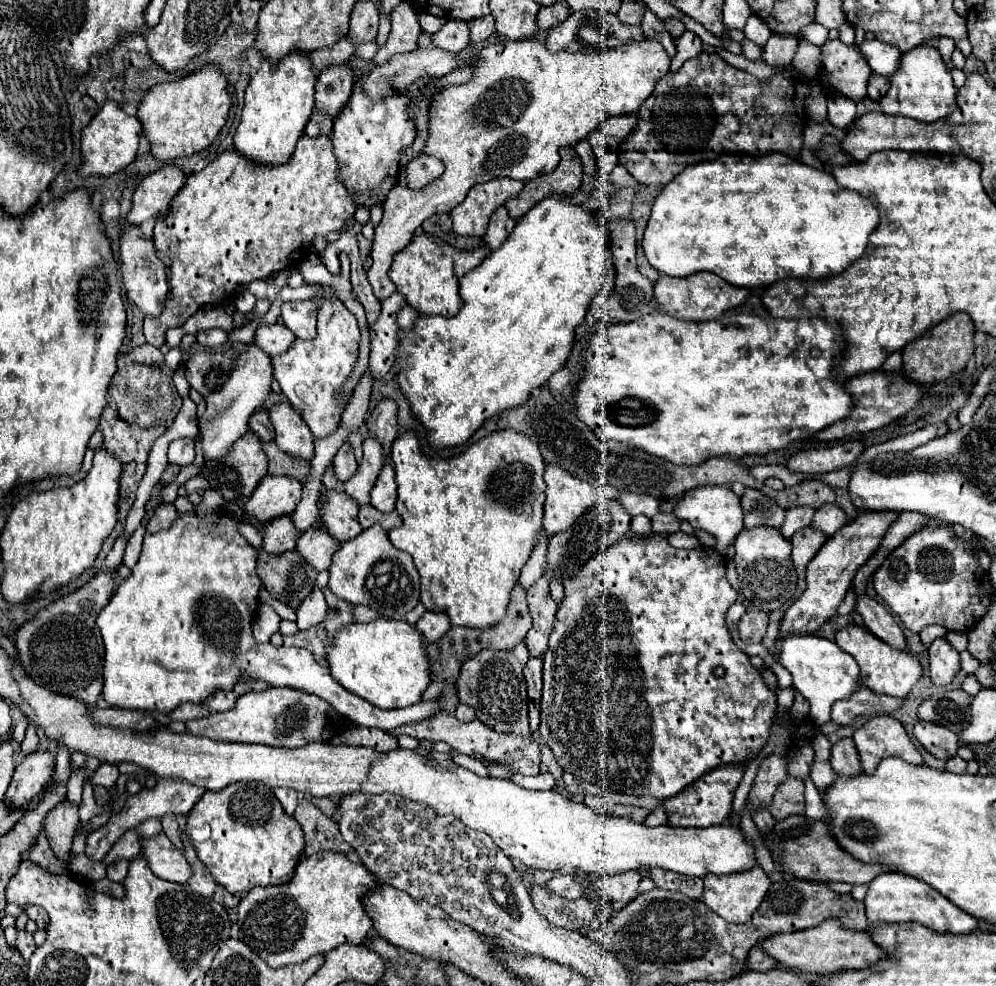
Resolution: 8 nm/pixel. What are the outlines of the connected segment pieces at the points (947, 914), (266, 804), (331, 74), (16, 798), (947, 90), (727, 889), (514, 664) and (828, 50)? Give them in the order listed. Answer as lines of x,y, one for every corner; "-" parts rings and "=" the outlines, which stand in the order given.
881,873
869,883
869,891
865,895
865,911
869,923
901,923
901,921
915,921
939,933
955,933
965,935
977,929
977,919
963,909
955,907
949,899
939,895
931,885
903,875
903,873
=
235,783
221,791
205,791
203,799
197,801
197,805
191,809
187,817
187,827
211,827
211,837
203,843
193,843
197,857
203,861
203,865
209,869
213,879
225,887
233,895
243,895
251,891
257,885
283,885
293,877
295,865
303,853
303,831
299,823
295,823
293,817
289,817
277,797
273,795
273,789
263,783
=
333,65
317,77
315,85
315,109
323,111
331,119
347,105
353,93
353,73
347,65
=
33,751
25,755
17,767
13,781
7,789
7,799
13,805
31,801
51,781
55,771
55,757
49,751
=
915,47
903,53
903,63
899,71
891,77
891,87
887,95
879,101
883,113
903,115
925,123
935,123
951,115
957,107
957,89
953,85
951,73
947,71
939,51
935,47
=
753,867
751,871
743,873
731,873
731,875
707,875
705,879
705,891
703,891
703,903
711,907
719,917
731,923
747,923
755,909
761,905
771,881
763,873
761,867
=
519,643
515,651
479,651
473,659
463,663
459,675
459,701
469,705
475,711
477,719
489,725
499,733
529,735
529,717
527,717
527,685
523,679
523,667
529,659
525,643
=
827,41
823,47
823,71
821,83
825,89
837,91
847,99
859,103
867,97
867,81
871,77
871,67
863,59
857,45
845,45
843,41

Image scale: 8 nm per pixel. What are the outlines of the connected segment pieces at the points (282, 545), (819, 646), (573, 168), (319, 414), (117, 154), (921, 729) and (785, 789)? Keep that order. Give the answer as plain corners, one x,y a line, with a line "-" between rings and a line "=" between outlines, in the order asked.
289,517
273,519
263,531
263,549
271,555
283,555
295,549
297,537
299,533
=
787,635
781,643
777,661
791,673
793,687
811,703
811,719
823,725
829,721
829,709
835,701
847,699
859,685
859,667
851,655
841,651
833,641
817,635
=
573,147
559,149
561,161
557,169
551,175
541,175
525,183
523,191
505,203
509,215
513,219
521,219
531,207
535,207
539,201
551,197
551,195
565,195
571,197
579,191
583,181
583,169
581,159
575,153
=
327,297
319,305
317,337
313,341
297,339
291,351
273,357
275,379
279,381
285,399
311,429
313,437
327,437
339,427
343,409
337,401
337,393
355,367
359,341
361,331
355,315
339,299
=
107,101
99,115
83,129
81,135
81,173
83,175
97,175
97,177
109,177
113,173
123,171
127,165
131,165
137,157
137,147
141,139
141,123
137,117
129,117
117,103
=
919,721
913,727
913,735
937,759
947,761
947,759
957,755
959,737
947,727
941,727
941,725
935,725
935,723
927,723
927,721
=
789,777
775,793
775,801
769,807
769,813
775,819
785,819
789,815
805,813
805,785
801,779

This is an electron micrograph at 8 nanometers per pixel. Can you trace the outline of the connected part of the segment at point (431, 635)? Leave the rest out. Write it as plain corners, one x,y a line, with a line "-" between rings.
425,611
423,617
417,621
415,629
423,635
423,639
427,643
433,643
435,639
439,639
439,635
443,635
443,631
447,631
451,627
447,615
443,613
431,613
431,611

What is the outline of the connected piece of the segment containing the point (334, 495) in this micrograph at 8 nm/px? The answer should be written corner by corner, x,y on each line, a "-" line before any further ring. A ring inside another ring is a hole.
327,491
325,493
325,503
323,503
323,523
329,531
331,537
337,541
349,541
359,535
361,525
357,521
359,505
349,499
343,491

